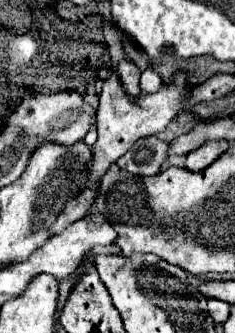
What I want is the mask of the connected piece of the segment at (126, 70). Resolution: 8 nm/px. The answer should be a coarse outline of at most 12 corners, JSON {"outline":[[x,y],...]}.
{"outline":[[132,60],[118,62],[116,72],[130,96],[140,94],[140,68]]}

